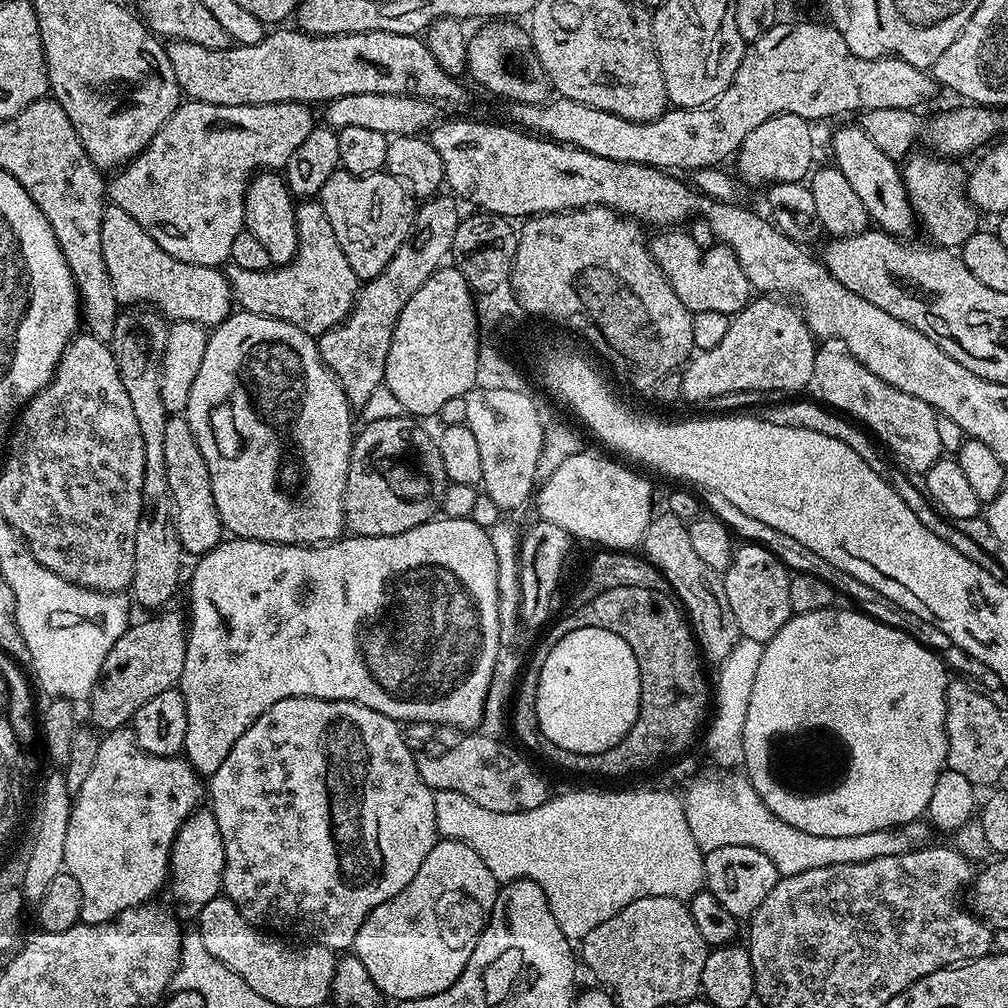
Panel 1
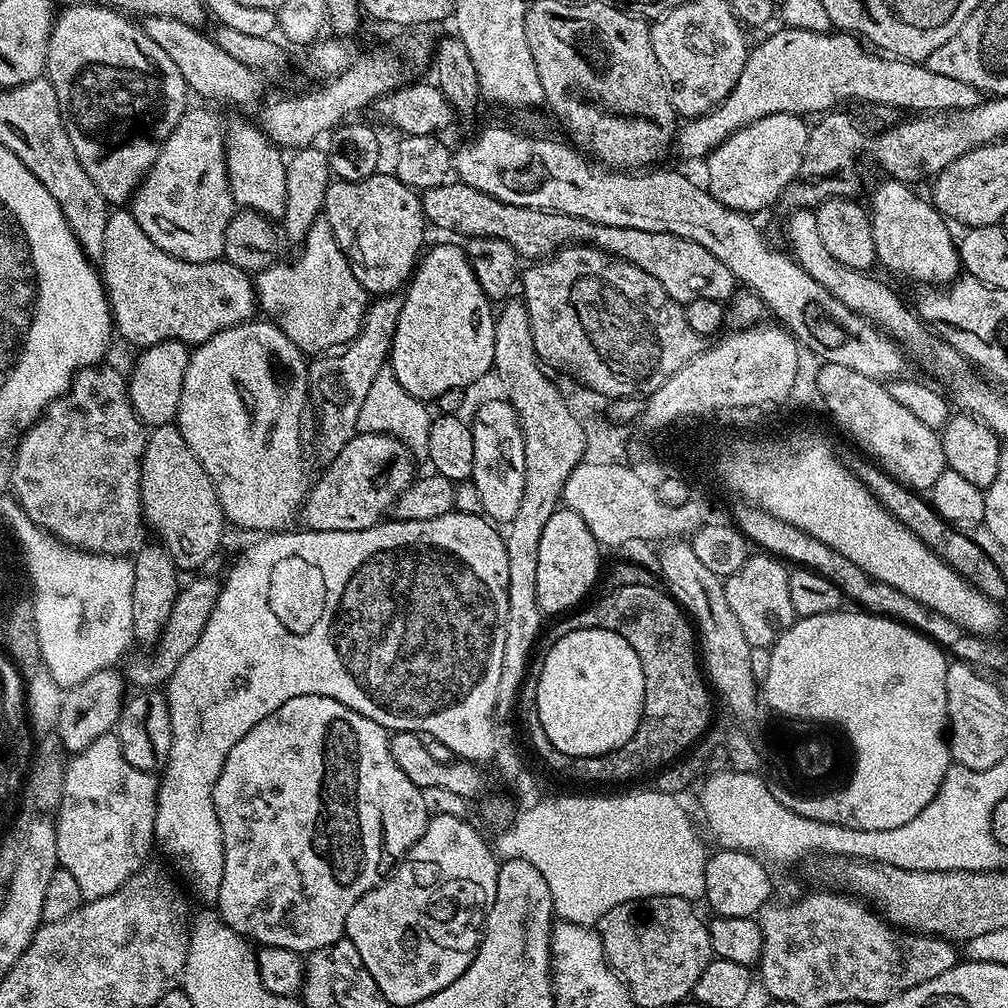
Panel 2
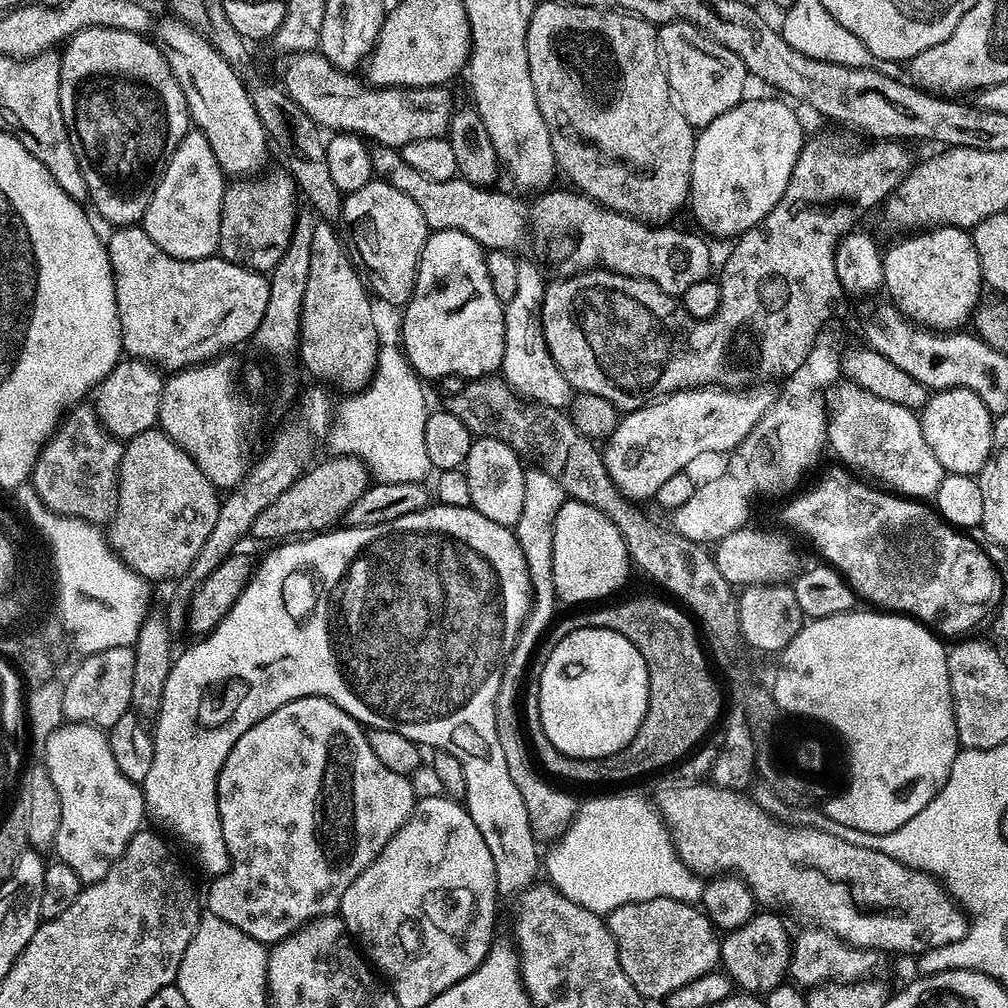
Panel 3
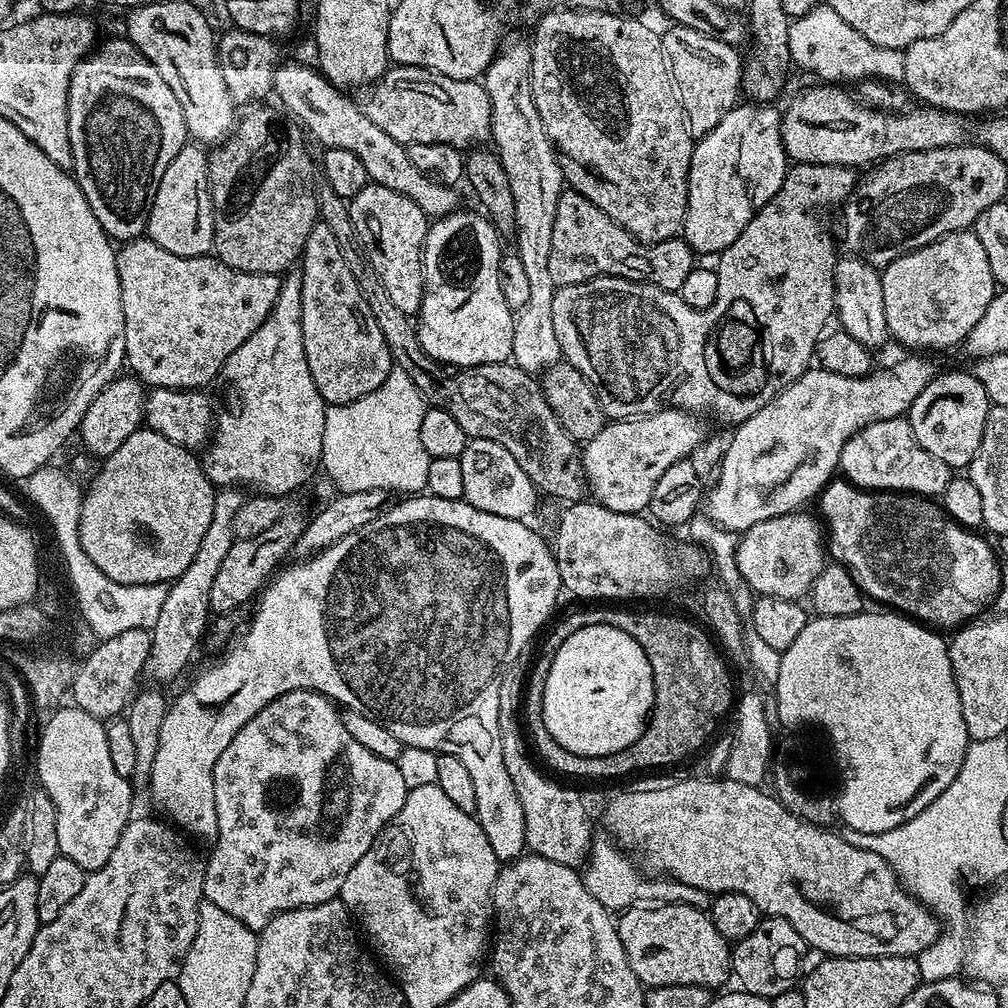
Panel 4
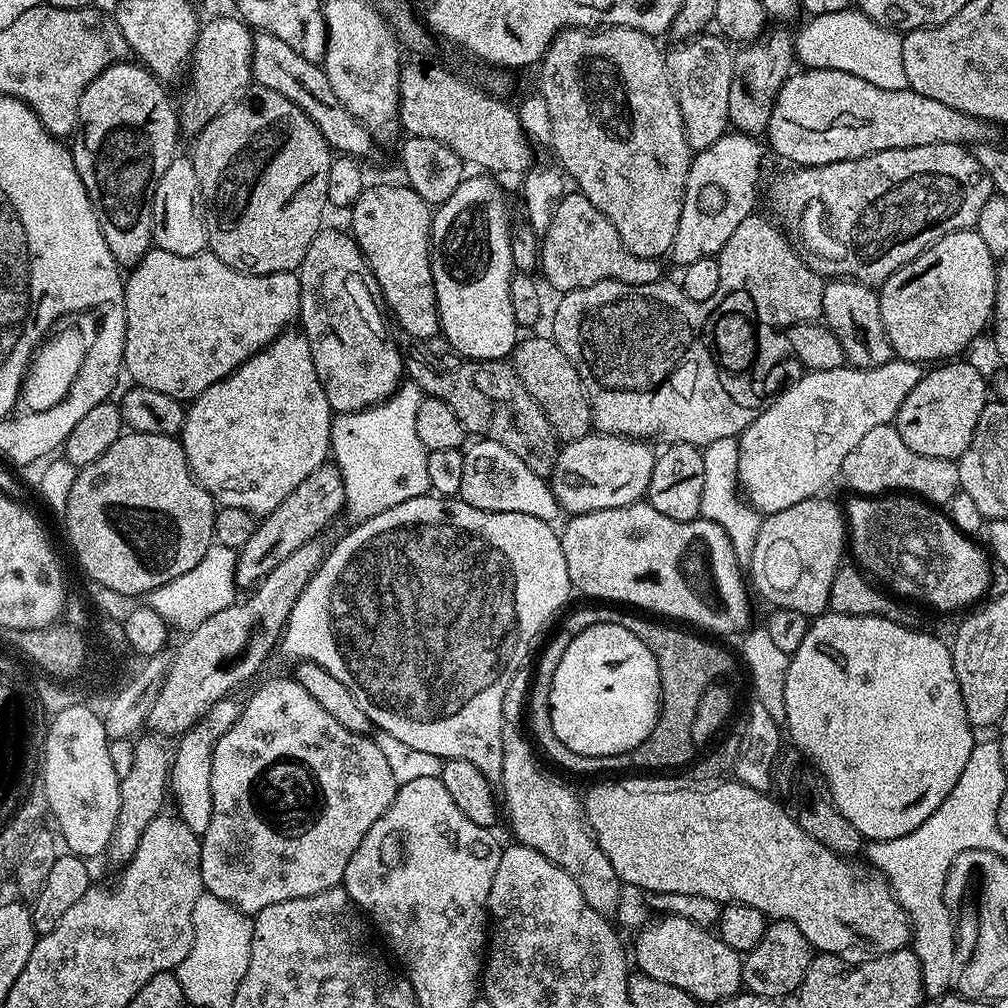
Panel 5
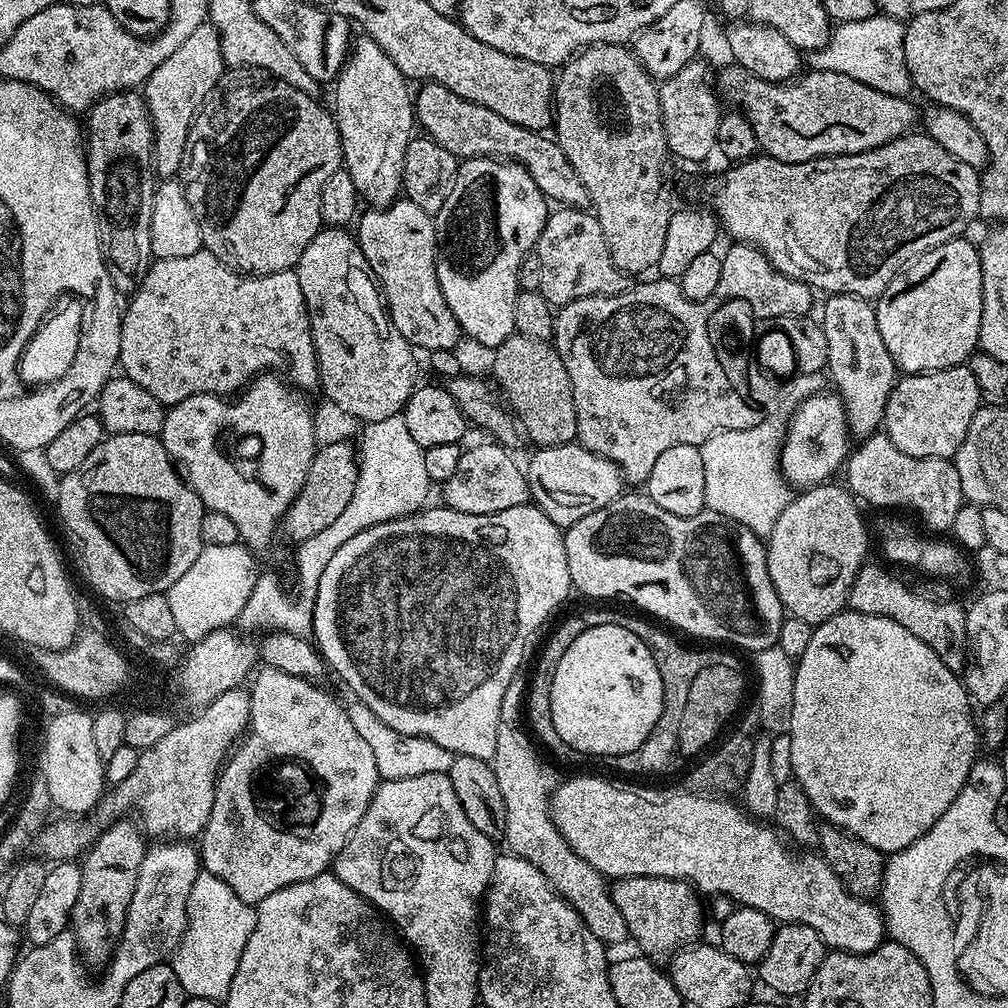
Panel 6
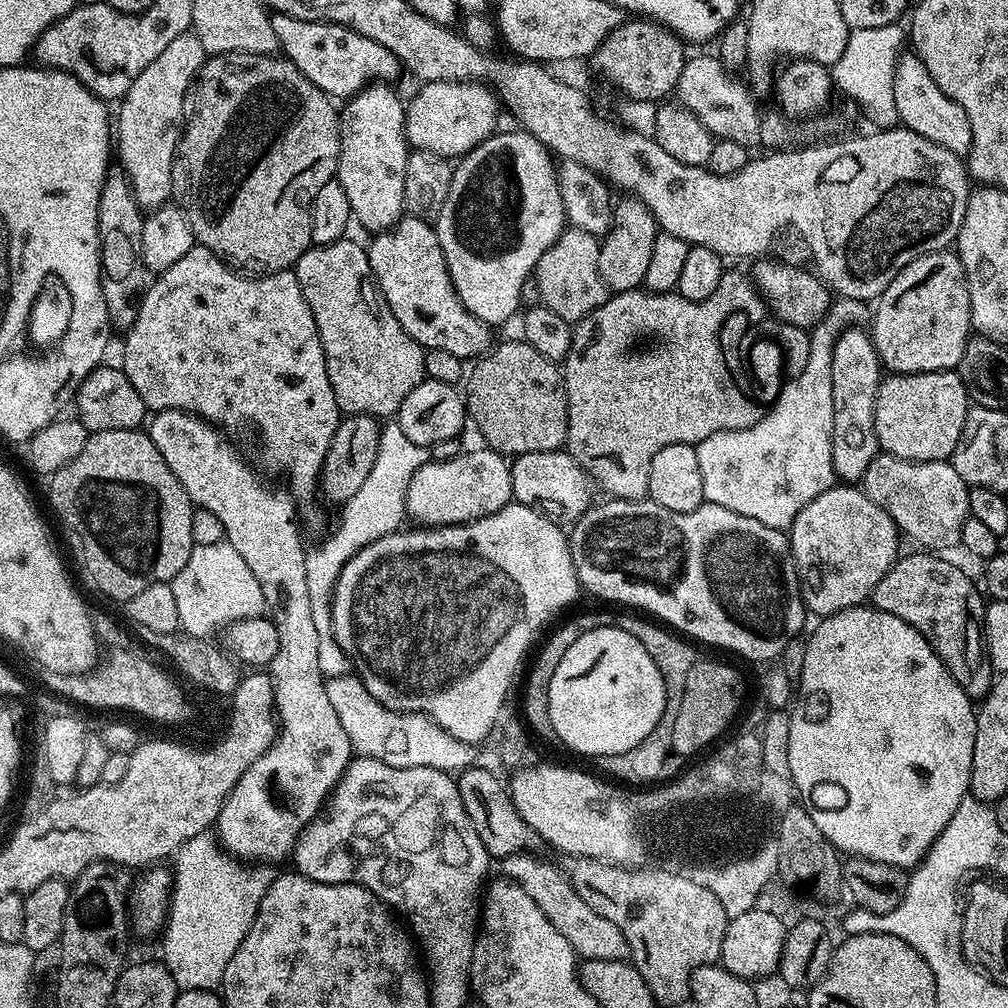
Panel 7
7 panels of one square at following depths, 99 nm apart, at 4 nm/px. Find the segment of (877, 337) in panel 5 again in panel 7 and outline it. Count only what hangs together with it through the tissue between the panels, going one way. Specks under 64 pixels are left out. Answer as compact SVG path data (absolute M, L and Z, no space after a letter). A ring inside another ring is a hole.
M863 327L845 328L836 338L832 381L834 382L834 430L832 431L832 468L837 481L860 482L866 466L881 455L874 430L874 406L880 389L882 365L871 335Z

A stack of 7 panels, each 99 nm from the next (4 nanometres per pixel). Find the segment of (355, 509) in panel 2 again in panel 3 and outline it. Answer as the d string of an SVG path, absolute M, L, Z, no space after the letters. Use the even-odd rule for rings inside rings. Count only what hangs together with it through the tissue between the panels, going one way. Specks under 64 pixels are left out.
M335 454L324 460L313 463L290 486L290 490L282 490L266 510L262 510L252 526L251 535L268 542L280 542L285 538L300 538L305 534L319 534L335 529L343 521L344 516L354 506L358 498L368 488L370 473L364 461L356 456L337 456Z

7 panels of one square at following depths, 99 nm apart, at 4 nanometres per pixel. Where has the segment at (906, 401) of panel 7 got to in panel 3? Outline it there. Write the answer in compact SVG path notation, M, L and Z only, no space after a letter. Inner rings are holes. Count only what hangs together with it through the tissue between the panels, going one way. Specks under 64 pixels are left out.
M947 388L941 392L933 391L927 402L918 412L922 426L922 438L926 438L926 446L934 450L934 458L942 462L945 473L953 472L963 476L976 476L984 468L992 449L992 411L974 394L965 388Z

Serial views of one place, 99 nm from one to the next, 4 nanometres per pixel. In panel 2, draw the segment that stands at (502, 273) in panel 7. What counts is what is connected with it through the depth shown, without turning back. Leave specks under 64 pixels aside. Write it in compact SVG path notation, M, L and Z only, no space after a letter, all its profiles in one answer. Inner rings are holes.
M458 243L430 248L421 255L403 293L404 305L390 353L390 367L398 382L414 398L425 402L435 401L446 390L467 389L468 384L487 372L489 375L493 371L496 333L493 301L478 286L463 247Z

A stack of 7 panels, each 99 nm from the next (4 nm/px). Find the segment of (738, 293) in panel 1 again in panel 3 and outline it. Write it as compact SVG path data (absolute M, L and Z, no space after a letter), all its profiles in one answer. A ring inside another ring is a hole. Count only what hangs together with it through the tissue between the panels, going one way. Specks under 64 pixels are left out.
M376 146L372 148L372 170L381 180L387 180L406 198L411 198L418 210L422 210L422 218L426 218L429 229L432 230L462 230L462 234L470 234L474 242L478 242L485 250L503 248L505 250L515 249L515 244L524 236L524 227L532 231L532 252L531 255L542 265L545 273L556 278L567 278L576 276L580 272L590 272L594 268L605 268L608 272L617 272L630 278L649 280L654 282L668 296L679 298L683 292L690 290L690 286L701 284L703 280L709 279L712 272L712 252L708 249L709 241L703 235L695 236L692 232L679 232L672 226L653 226L644 223L642 220L635 220L632 216L624 216L620 212L613 212L612 209L597 204L589 196L579 191L552 192L545 191L537 195L536 200L528 208L528 220L523 216L524 208L512 196L504 192L479 188L463 178L438 182L426 178L410 162L401 158L399 151L394 148Z

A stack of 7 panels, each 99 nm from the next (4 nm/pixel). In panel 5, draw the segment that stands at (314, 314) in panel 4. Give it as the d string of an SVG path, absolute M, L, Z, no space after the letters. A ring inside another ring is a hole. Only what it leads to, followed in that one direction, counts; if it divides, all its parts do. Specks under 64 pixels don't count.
M321 227L316 233L298 269L298 324L308 339L314 370L318 370L333 413L360 412L381 404L400 387L406 376L404 358L398 344L396 348L388 337L385 313L366 279L364 257L355 239L347 231L328 227Z

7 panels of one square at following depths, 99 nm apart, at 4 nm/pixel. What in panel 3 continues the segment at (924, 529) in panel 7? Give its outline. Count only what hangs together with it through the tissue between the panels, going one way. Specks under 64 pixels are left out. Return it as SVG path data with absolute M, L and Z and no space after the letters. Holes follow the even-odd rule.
M840 378L829 384L822 399L828 411L827 447L837 456L843 467L856 474L863 474L873 481L879 482L885 489L909 498L935 497L942 478L946 475L942 462L934 458L934 450L926 446L926 438L922 438L922 426L919 415L906 406L895 405L884 398L868 393L853 380Z

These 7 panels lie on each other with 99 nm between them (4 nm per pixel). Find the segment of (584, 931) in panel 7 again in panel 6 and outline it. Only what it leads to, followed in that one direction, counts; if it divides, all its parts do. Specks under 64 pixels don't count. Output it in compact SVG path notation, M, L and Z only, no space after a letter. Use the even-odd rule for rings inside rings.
M523 671L516 672L514 678L510 678L510 686L506 686L506 694L502 694L498 734L490 761L494 778L498 778L498 790L502 790L502 798L506 802L504 840L508 844L507 851L526 862L536 864L552 889L574 910L578 910L582 922L590 926L594 938L601 940L605 946L620 944L629 939L628 927L626 918L622 918L618 906L614 906L609 881L601 872L594 870L590 862L574 854L574 850L566 842L566 838L562 838L552 821L550 797L554 788L551 783L548 785L544 764L536 757L537 745L533 737L521 723L528 681L529 677Z

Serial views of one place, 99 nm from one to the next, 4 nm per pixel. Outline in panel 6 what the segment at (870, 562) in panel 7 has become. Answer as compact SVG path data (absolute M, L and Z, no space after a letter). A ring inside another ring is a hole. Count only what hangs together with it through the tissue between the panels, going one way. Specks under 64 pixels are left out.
M836 482L805 487L799 493L801 496L793 495L789 505L778 515L772 532L766 537L770 582L774 582L774 590L785 613L794 618L802 618L802 622L810 622L813 626L845 611L850 586L854 586L858 570L869 559L870 528L869 525L868 528L864 525L864 516L860 513L861 505L847 487L840 485L839 488L832 483Z

